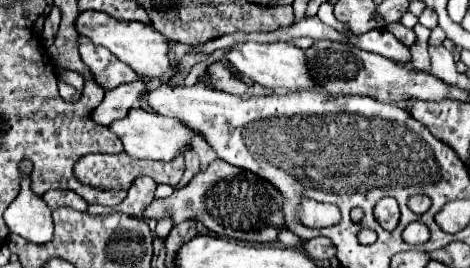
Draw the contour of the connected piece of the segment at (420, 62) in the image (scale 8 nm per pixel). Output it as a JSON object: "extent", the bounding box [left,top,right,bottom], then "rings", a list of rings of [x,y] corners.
{"extent":[410,24,430,72],"rings":[[[416,24],[414,32],[416,32],[418,40],[416,40],[414,46],[410,46],[410,50],[412,50],[410,68],[426,72],[426,70],[430,70],[430,56],[428,56],[428,36],[430,36],[430,30],[424,28],[422,24]]]}

